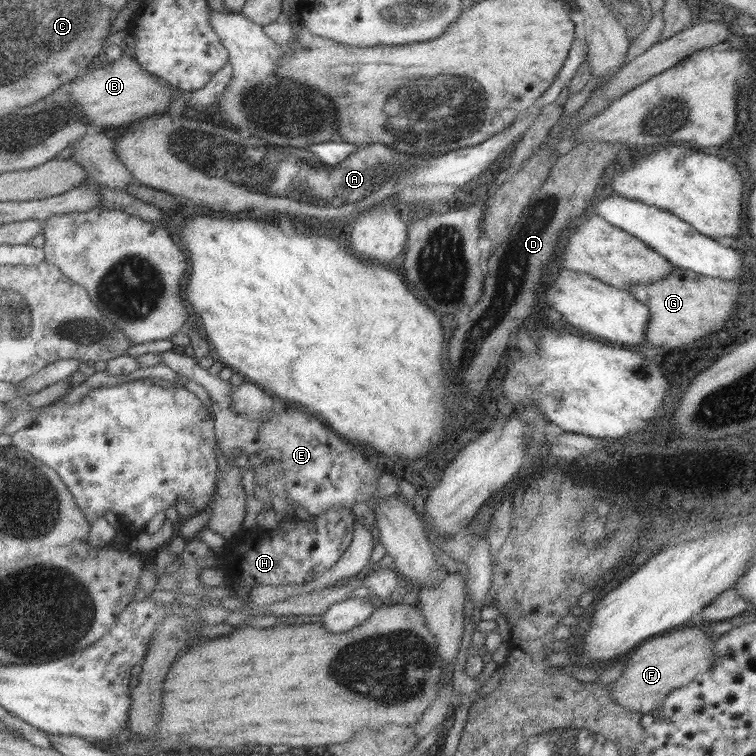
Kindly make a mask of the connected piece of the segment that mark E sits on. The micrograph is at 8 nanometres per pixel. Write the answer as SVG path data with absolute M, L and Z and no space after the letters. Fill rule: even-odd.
M169 350L160 352L159 356L161 364L167 366L178 376L185 376L185 380L201 385L207 391L211 401L210 412L213 413L214 440L219 444L223 456L223 453L229 449L241 449L240 462L245 467L248 487L250 485L264 485L269 494L285 497L289 504L299 504L311 516L319 515L331 507L352 508L355 503L369 500L369 497L377 492L377 479L380 473L375 466L365 460L365 456L360 450L362 446L342 439L316 417L299 412L297 409L294 410L285 404L285 411L282 414L274 414L272 418L261 423L249 421L246 417L237 415L230 410L232 385L228 381L220 380L217 375L209 374L205 368L199 366L193 357L176 354ZM265 458L271 458L269 465L264 465Z

